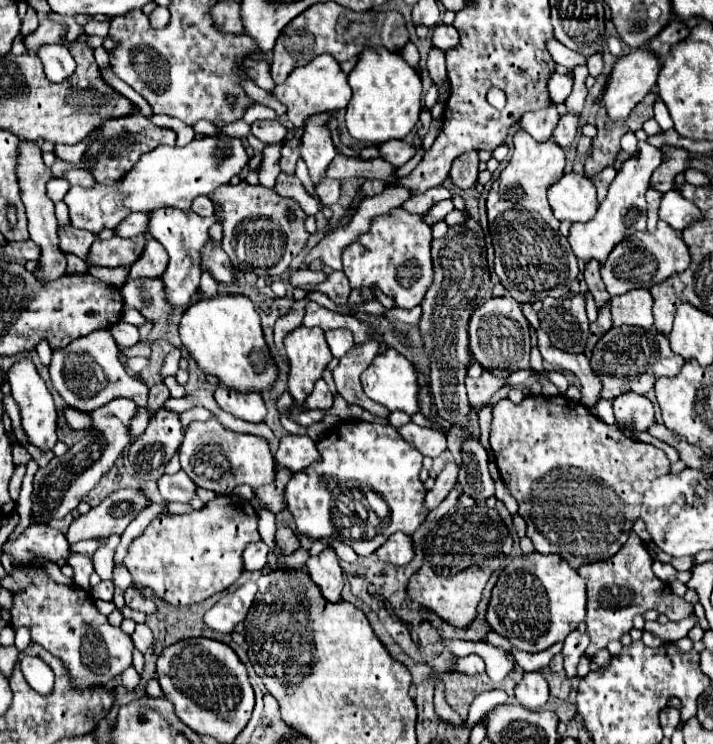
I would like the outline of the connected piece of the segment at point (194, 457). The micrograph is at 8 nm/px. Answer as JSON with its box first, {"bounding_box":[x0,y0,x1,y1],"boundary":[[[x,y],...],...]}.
{"bounding_box":[179,418,275,494],"boundary":[[[215,418],[207,422],[191,422],[185,430],[185,438],[179,448],[181,470],[199,486],[213,492],[229,494],[239,484],[249,484],[253,492],[259,486],[273,482],[275,460],[269,450],[269,442],[251,434],[227,432]]]}

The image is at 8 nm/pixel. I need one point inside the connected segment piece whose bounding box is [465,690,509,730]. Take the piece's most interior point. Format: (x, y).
(484, 702)

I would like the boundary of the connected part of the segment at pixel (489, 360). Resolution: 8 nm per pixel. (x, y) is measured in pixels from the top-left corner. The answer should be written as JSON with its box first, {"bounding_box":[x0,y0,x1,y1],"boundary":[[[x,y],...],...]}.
{"bounding_box":[469,296,531,378],"boundary":[[[511,296],[489,298],[469,320],[469,346],[475,360],[497,378],[507,378],[515,370],[531,370],[529,366],[529,322],[519,304]]]}

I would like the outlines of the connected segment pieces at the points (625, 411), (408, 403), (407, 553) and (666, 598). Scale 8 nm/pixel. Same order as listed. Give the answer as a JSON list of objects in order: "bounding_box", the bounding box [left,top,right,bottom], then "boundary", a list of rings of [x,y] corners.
[{"bounding_box":[613,392,655,434],"boundary":[[[627,392],[615,398],[613,410],[615,410],[617,426],[629,428],[635,434],[647,432],[649,426],[655,424],[655,410],[653,410],[651,400],[635,392]]]},{"bounding_box":[361,346,419,414],"boundary":[[[387,346],[385,352],[377,354],[373,358],[373,362],[367,366],[367,370],[361,374],[361,384],[363,384],[363,390],[365,394],[383,404],[387,410],[403,410],[405,414],[415,414],[419,412],[419,404],[417,404],[417,376],[413,372],[413,366],[411,362],[401,356],[393,346]]]},{"bounding_box":[377,532,413,566],"boundary":[[[395,532],[393,536],[389,536],[389,540],[377,548],[377,558],[381,562],[387,562],[389,564],[399,564],[399,566],[405,566],[411,562],[413,558],[413,542],[411,542],[411,536],[403,534],[403,532]]]},{"bounding_box":[577,532,693,660],"boundary":[[[631,532],[629,540],[623,548],[606,560],[581,566],[577,572],[587,582],[587,634],[591,644],[587,646],[585,654],[593,660],[595,652],[607,648],[611,640],[619,640],[633,628],[633,618],[637,614],[645,614],[647,610],[657,610],[665,614],[669,620],[677,622],[691,616],[693,606],[683,598],[675,596],[667,584],[663,584],[651,570],[653,558],[649,556],[641,538]]]}]

